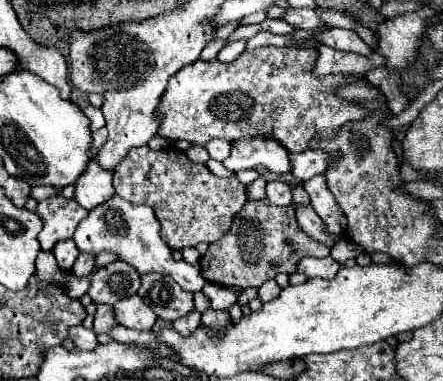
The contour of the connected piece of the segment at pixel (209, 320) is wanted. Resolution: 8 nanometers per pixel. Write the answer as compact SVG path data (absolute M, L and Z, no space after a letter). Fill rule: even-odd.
M207 310L205 314L203 314L203 320L201 320L201 324L205 326L205 328L209 328L209 330L213 330L211 334L217 334L217 336L223 336L225 332L223 332L223 328L229 324L229 314L227 312L217 312L217 310Z

